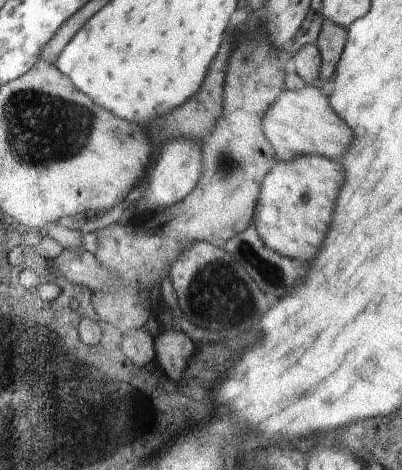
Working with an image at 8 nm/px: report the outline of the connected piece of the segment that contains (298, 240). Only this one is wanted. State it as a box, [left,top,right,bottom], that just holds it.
[252,155,345,261]

